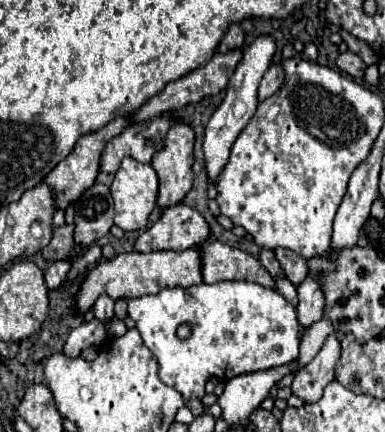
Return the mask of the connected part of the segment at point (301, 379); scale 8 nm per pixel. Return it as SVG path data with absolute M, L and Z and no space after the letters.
M328 335L318 355L300 371L296 371L290 385L292 393L304 403L316 403L322 397L324 387L334 381L334 365L340 359L340 341L336 335Z

